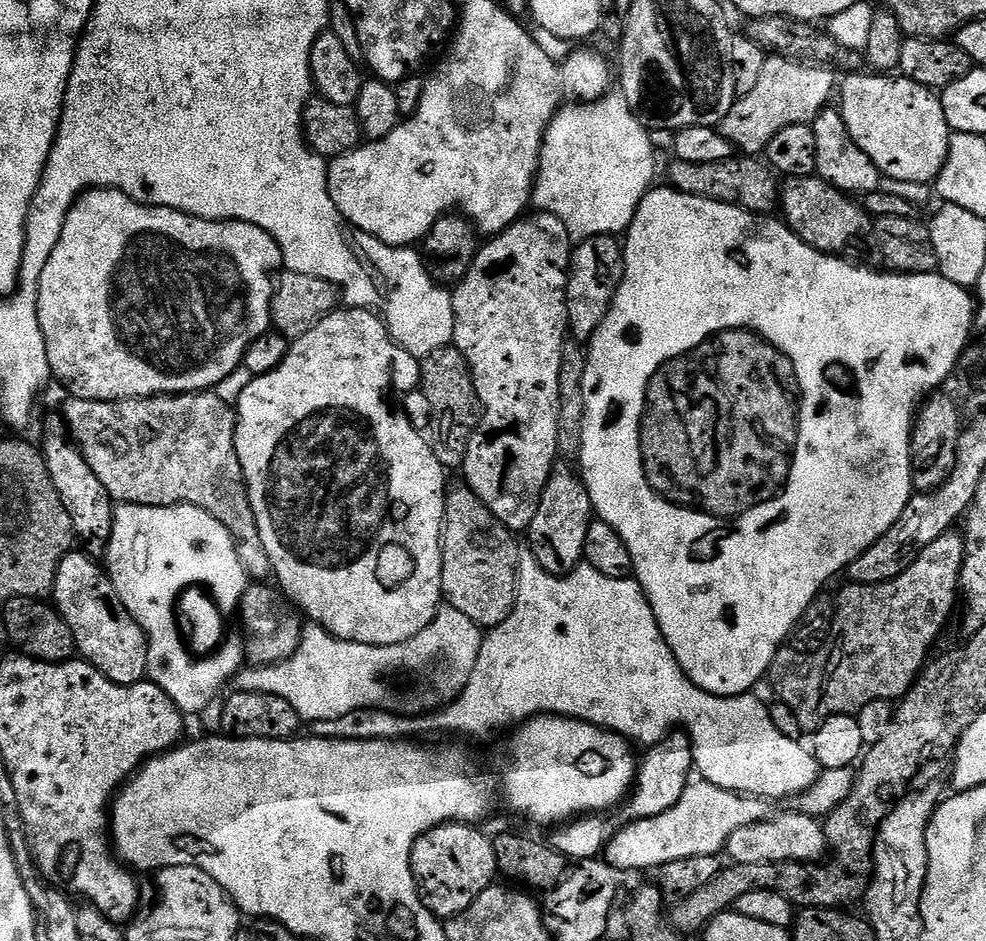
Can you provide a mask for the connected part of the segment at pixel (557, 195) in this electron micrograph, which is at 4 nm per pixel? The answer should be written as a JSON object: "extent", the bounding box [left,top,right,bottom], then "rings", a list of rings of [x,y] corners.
{"extent":[531,94,656,242],"rings":[[[609,94],[600,100],[572,102],[561,107],[555,118],[548,124],[548,129],[544,132],[544,145],[540,147],[540,171],[536,173],[536,183],[532,190],[531,203],[533,205],[537,204],[535,207],[539,211],[549,212],[552,216],[557,216],[566,226],[568,235],[576,242],[587,240],[589,236],[616,236],[617,234],[627,233],[642,198],[653,187],[654,181],[652,179],[656,176],[656,160],[652,157],[654,140],[653,137],[651,140],[648,136],[651,136],[649,129],[645,128],[644,123],[632,113],[623,94]]]}

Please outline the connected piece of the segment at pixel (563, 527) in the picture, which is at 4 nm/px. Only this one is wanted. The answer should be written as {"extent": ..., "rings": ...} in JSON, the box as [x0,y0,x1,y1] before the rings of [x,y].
{"extent":[526,466,594,576],"rings":[[[557,466],[552,470],[546,490],[538,502],[538,514],[526,529],[527,547],[542,570],[555,576],[567,576],[584,560],[586,534],[594,519],[590,494],[583,479],[575,471]]]}

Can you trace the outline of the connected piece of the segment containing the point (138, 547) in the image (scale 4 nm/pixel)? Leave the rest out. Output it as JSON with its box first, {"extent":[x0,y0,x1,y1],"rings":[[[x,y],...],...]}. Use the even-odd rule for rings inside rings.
{"extent":[106,504,250,714],"rings":[[[120,504],[116,508],[116,521],[112,527],[112,536],[108,539],[108,550],[106,553],[106,571],[108,579],[111,580],[120,600],[126,606],[129,614],[136,619],[138,626],[142,626],[144,635],[148,638],[148,674],[147,679],[158,685],[171,700],[180,712],[191,714],[200,712],[224,687],[227,680],[239,670],[245,667],[246,657],[244,654],[244,637],[239,631],[228,633],[228,608],[239,609],[240,599],[244,597],[244,591],[248,589],[250,577],[244,571],[242,562],[236,553],[236,544],[232,541],[231,534],[206,510],[195,508],[189,504],[178,504],[175,508],[143,508],[137,504]]]}

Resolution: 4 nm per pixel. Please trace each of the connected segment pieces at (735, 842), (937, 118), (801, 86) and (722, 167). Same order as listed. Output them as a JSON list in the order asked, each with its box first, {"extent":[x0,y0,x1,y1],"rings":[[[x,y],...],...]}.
[{"extent":[726,810,828,864],"rings":[[[789,810],[781,816],[765,818],[756,824],[750,826],[742,826],[742,830],[734,830],[734,834],[728,840],[726,849],[727,855],[732,855],[731,858],[737,864],[749,864],[750,862],[762,862],[763,860],[770,861],[771,864],[778,864],[786,860],[795,860],[797,862],[816,862],[821,859],[820,856],[825,855],[828,848],[828,839],[824,836],[824,825],[817,817],[808,816],[805,812],[797,812]]]},{"extent":[838,74,950,185],"rings":[[[899,74],[864,75],[845,75],[838,84],[838,111],[846,122],[850,138],[854,138],[854,142],[868,155],[870,162],[878,166],[881,177],[888,179],[889,176],[900,184],[931,185],[944,169],[950,139],[950,129],[946,122],[946,114],[942,110],[940,96],[933,89]]]},{"extent":[718,55,838,153],"rings":[[[769,55],[754,90],[737,99],[718,126],[718,131],[729,140],[733,149],[740,151],[741,148],[744,151],[741,153],[763,153],[778,130],[786,130],[786,126],[811,124],[818,113],[829,107],[831,100],[828,99],[831,96],[833,99],[838,84],[838,76],[832,70],[831,67],[817,66],[812,62],[790,60],[787,56]]]},{"extent":[668,158,778,214],"rings":[[[733,158],[707,164],[706,162],[686,162],[673,159],[668,168],[671,187],[677,192],[685,192],[698,198],[716,200],[720,204],[734,204],[757,214],[772,214],[778,208],[778,180],[767,163],[756,158]]]}]

